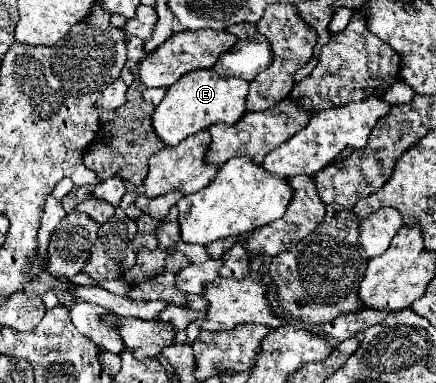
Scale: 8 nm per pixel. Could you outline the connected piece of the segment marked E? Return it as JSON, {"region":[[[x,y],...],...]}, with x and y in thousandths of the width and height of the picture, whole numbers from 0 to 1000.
{"region":[[[447,180],[424,191],[401,222],[392,222],[374,253],[374,264],[356,279],[351,332],[360,358],[378,379],[406,379],[415,363],[456,347],[493,321],[539,326],[562,295],[562,248],[571,217],[548,201],[502,196],[484,180]]]}

